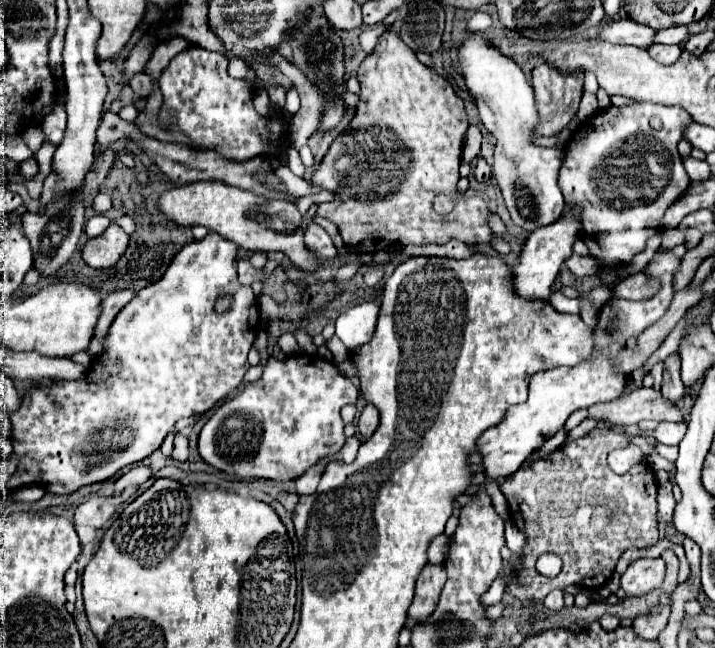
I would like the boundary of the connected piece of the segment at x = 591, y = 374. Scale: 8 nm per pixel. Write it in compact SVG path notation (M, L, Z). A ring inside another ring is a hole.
M657 254L655 260L645 268L645 274L657 278L661 282L661 290L643 302L629 302L611 298L599 312L597 328L593 334L595 348L591 358L581 362L579 366L555 368L547 372L539 372L529 382L529 398L523 404L511 406L503 420L491 430L485 430L477 440L477 452L481 454L481 464L485 468L487 480L499 480L501 476L511 476L519 466L527 460L527 456L537 450L545 440L549 440L559 428L563 428L565 420L579 408L589 408L597 402L609 402L621 396L627 378L613 372L613 358L619 350L625 348L627 338L637 338L645 328L655 324L669 308L673 300L673 274L679 268L681 260L675 254Z

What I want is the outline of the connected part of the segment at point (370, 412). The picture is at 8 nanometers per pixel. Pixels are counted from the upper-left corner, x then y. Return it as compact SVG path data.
M367 404L359 416L357 428L359 428L363 438L369 438L377 430L377 426L379 426L379 410L373 404Z

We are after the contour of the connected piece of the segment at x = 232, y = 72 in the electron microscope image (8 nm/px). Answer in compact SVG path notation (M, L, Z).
M229 60L227 72L229 72L229 76L233 76L233 78L247 78L249 66L245 66L241 60Z

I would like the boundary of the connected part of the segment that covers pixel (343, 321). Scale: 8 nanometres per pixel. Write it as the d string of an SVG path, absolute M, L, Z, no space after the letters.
M381 300L361 302L337 318L337 338L345 344L347 350L353 350L371 340L379 316L379 306Z

